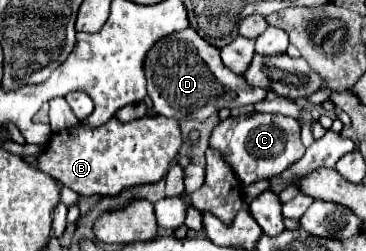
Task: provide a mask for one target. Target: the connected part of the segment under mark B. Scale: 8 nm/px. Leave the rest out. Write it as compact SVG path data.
M160 114L144 116L132 122L112 118L100 128L76 124L72 128L52 132L44 152L38 154L36 160L38 170L50 174L80 196L98 194L114 198L126 188L160 182L166 176L170 162L176 158L182 142L178 120L164 118Z

